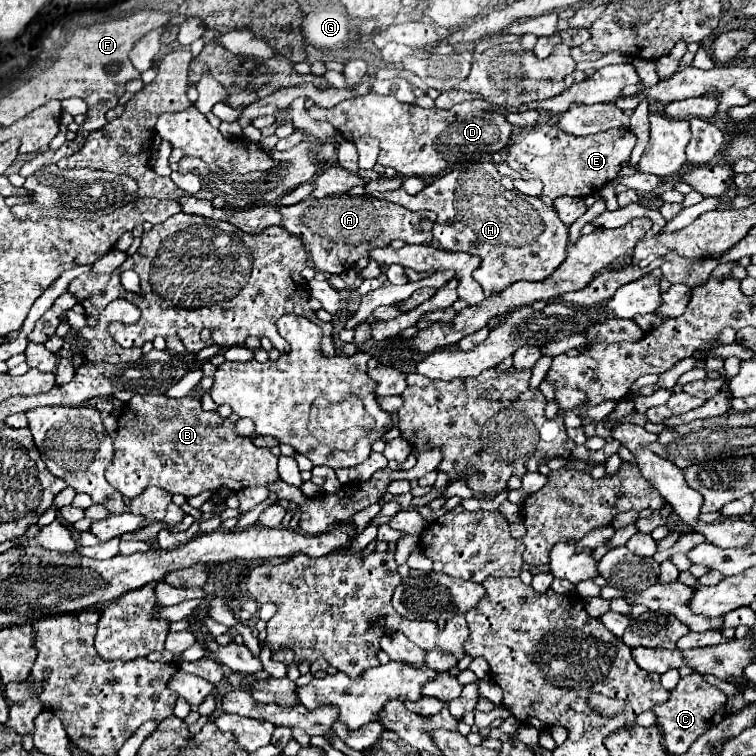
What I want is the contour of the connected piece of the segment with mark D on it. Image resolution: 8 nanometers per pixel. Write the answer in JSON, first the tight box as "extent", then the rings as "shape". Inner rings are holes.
{"extent":[309,92,513,178],"shape":[[[369,92],[359,98],[343,100],[333,108],[311,106],[309,116],[331,122],[345,140],[357,142],[363,136],[379,140],[379,164],[395,168],[401,176],[431,178],[455,166],[477,162],[481,156],[499,152],[509,144],[513,134],[511,124],[505,116],[489,114],[485,108],[489,108],[485,100],[471,100],[455,104],[449,110],[427,110],[415,104],[403,104],[395,96]]]}

